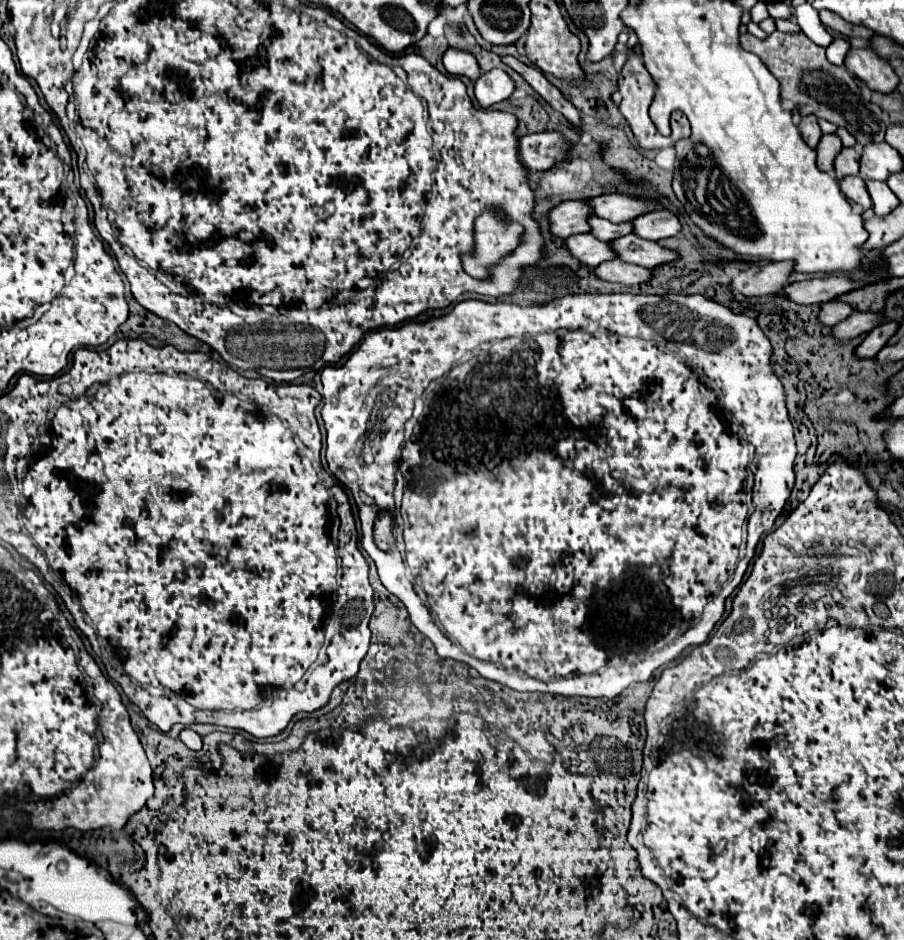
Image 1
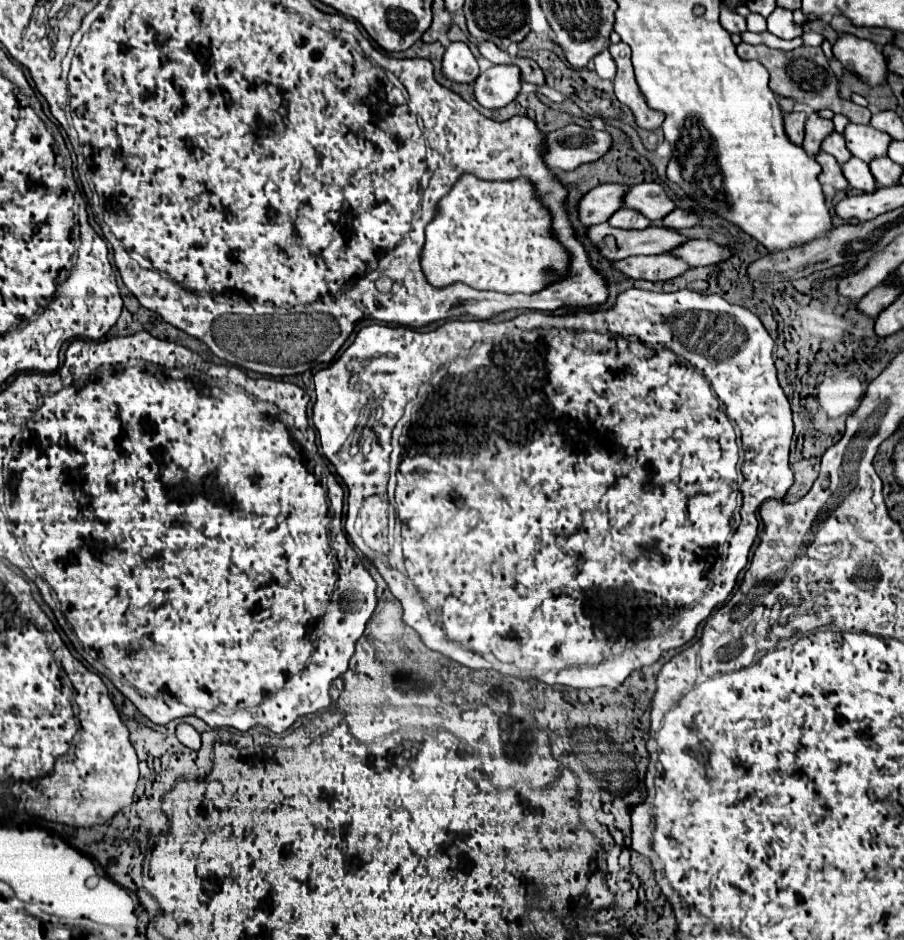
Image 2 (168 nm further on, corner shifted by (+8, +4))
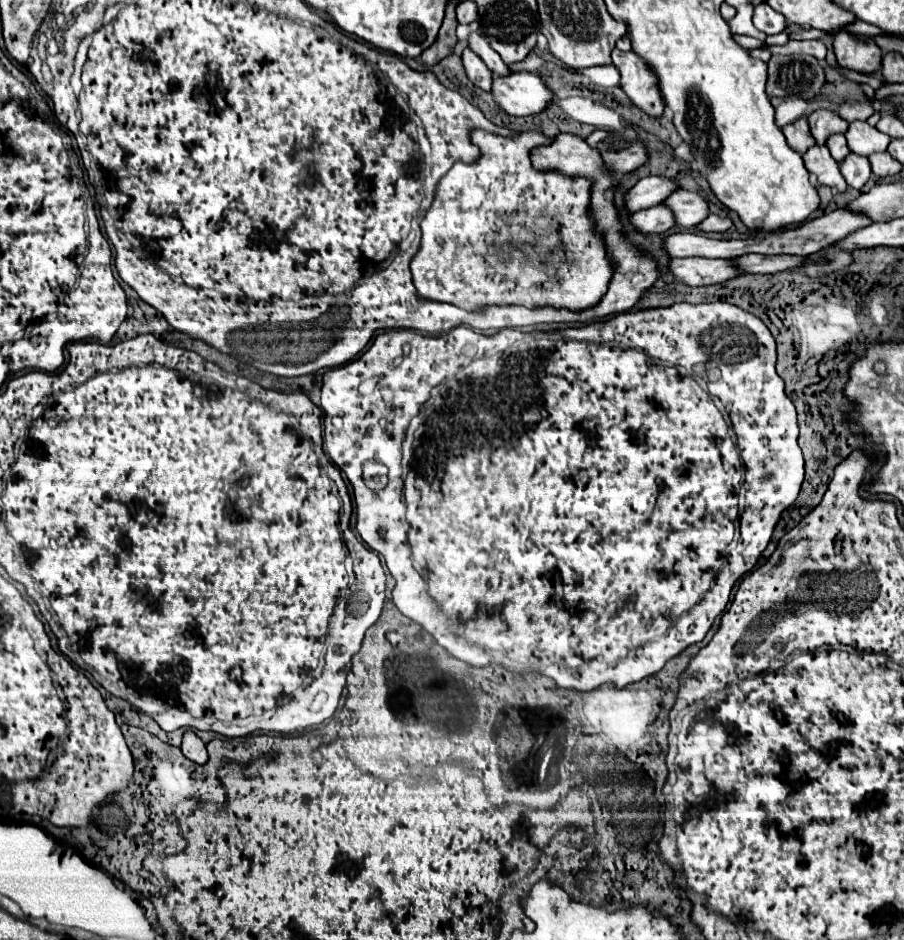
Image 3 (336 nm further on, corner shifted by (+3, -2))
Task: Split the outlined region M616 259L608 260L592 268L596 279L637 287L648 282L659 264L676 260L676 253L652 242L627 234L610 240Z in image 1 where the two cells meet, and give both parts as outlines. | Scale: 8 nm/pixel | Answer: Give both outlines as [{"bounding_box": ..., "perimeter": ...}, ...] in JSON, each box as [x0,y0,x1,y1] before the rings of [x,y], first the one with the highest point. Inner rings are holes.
[{"bounding_box":[610,234,676,270],"perimeter":[[[627,234],[610,240],[612,251],[616,259],[629,264],[635,264],[645,269],[655,270],[659,264],[676,260],[676,253],[652,242],[639,239],[635,234]]]},{"bounding_box":[592,259,654,287],"perimeter":[[[618,259],[605,261],[592,269],[596,279],[628,287],[637,287],[643,282],[648,282],[654,273],[652,269],[645,269]]]}]

